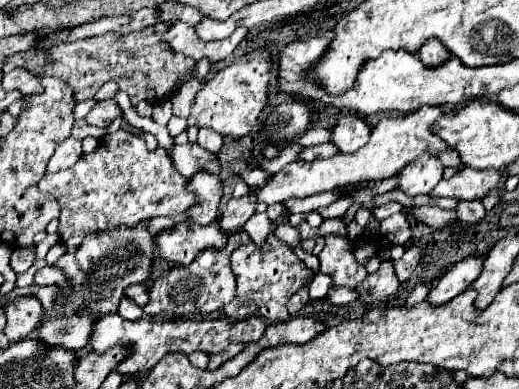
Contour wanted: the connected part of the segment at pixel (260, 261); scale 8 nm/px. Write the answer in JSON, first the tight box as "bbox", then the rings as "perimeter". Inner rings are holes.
{"bbox":[224,234,312,322],"perimeter":[[[274,234],[268,236],[262,248],[256,246],[254,242],[240,246],[238,250],[232,252],[230,260],[232,260],[232,272],[236,274],[238,290],[236,298],[224,306],[224,314],[232,320],[244,320],[250,316],[266,318],[270,322],[288,320],[290,318],[286,310],[288,300],[292,298],[292,294],[302,290],[312,276],[312,270],[302,260],[298,260],[298,256]]]}

